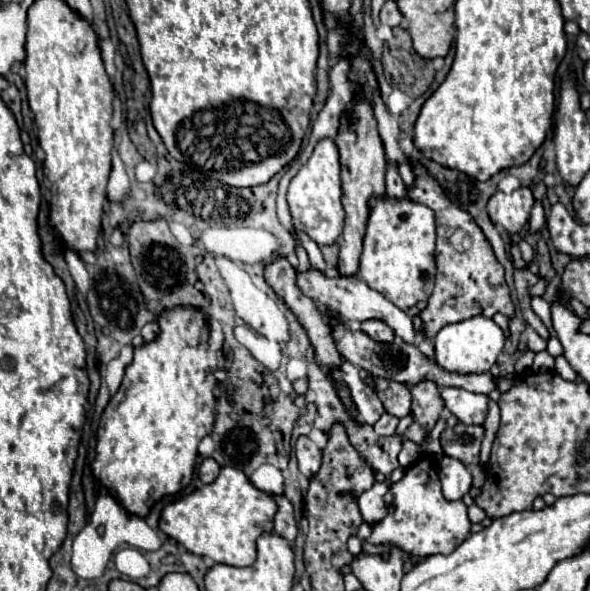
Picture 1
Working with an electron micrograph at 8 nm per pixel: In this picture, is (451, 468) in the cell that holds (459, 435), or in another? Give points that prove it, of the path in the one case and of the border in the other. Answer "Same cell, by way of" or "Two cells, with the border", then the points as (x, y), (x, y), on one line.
Two cells, with the border (445, 456), (448, 458), (458, 459), (459, 461), (462, 461), (466, 466), (469, 467)

